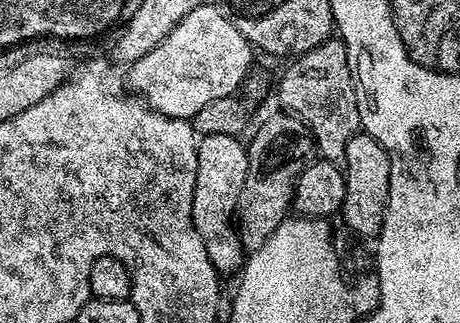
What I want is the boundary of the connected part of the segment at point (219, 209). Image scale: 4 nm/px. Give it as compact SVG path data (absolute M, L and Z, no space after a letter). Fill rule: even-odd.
M226 133L210 134L199 137L196 153L198 154L198 174L192 203L192 221L210 262L221 277L227 278L231 272L239 273L243 269L246 253L240 234L236 231L234 217L236 204L242 194L242 182L246 182L248 173L248 150L236 136Z

